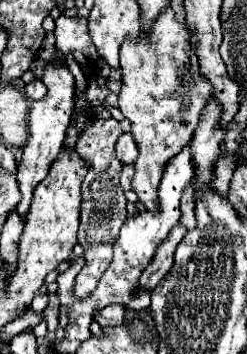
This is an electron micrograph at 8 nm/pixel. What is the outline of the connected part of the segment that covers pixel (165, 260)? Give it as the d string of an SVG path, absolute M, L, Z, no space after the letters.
M177 224L177 226L169 232L167 240L159 246L153 262L143 270L143 274L141 274L141 278L139 278L139 288L143 288L143 290L153 290L153 288L167 276L167 272L169 272L171 266L173 266L175 248L177 248L177 244L183 240L185 232L187 232L187 228L181 226L181 224Z

